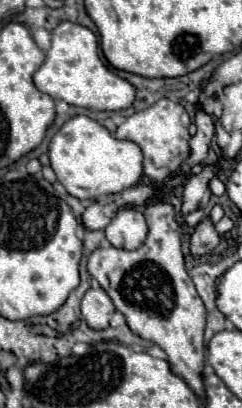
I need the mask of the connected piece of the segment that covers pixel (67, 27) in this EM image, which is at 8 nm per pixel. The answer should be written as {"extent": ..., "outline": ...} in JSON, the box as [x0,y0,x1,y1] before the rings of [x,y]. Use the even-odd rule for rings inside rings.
{"extent":[35,22,135,110],"outline":[[[61,22],[51,34],[51,48],[43,66],[35,72],[35,86],[55,100],[91,108],[91,110],[123,110],[135,102],[135,86],[111,72],[97,54],[97,36],[75,22]]]}

